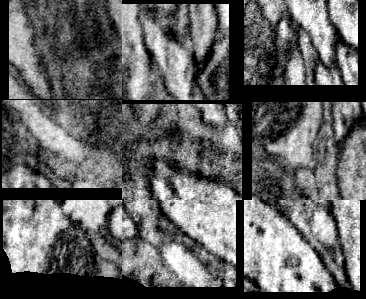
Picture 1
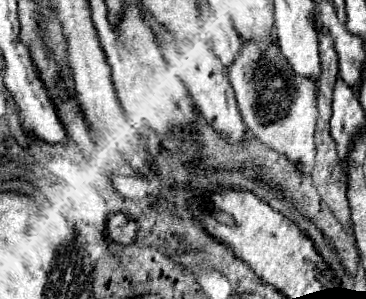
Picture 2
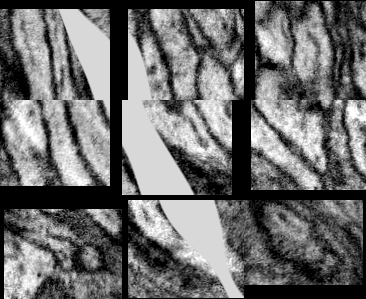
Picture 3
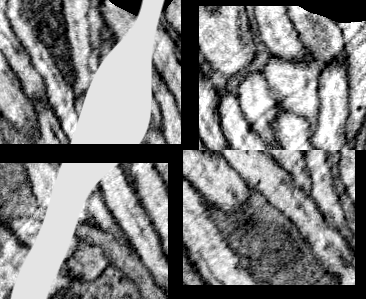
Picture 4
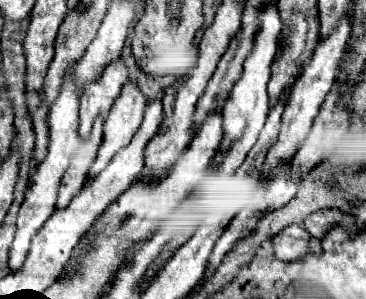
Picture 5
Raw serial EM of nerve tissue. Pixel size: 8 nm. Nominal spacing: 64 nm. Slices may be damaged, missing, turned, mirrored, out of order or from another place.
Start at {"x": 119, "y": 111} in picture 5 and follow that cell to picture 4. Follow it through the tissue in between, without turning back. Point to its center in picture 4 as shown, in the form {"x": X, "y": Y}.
{"x": 257, "y": 106}

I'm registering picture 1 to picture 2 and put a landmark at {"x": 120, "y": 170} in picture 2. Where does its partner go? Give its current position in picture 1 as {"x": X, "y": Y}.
{"x": 117, "y": 165}

